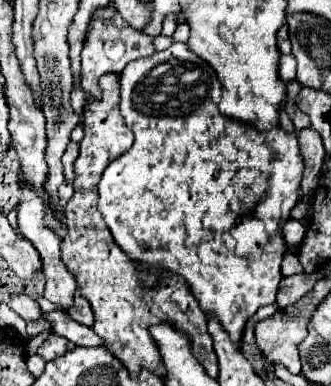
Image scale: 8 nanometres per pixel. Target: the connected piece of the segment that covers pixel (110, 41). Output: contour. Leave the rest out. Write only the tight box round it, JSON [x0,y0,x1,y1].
[82,19,154,97]

